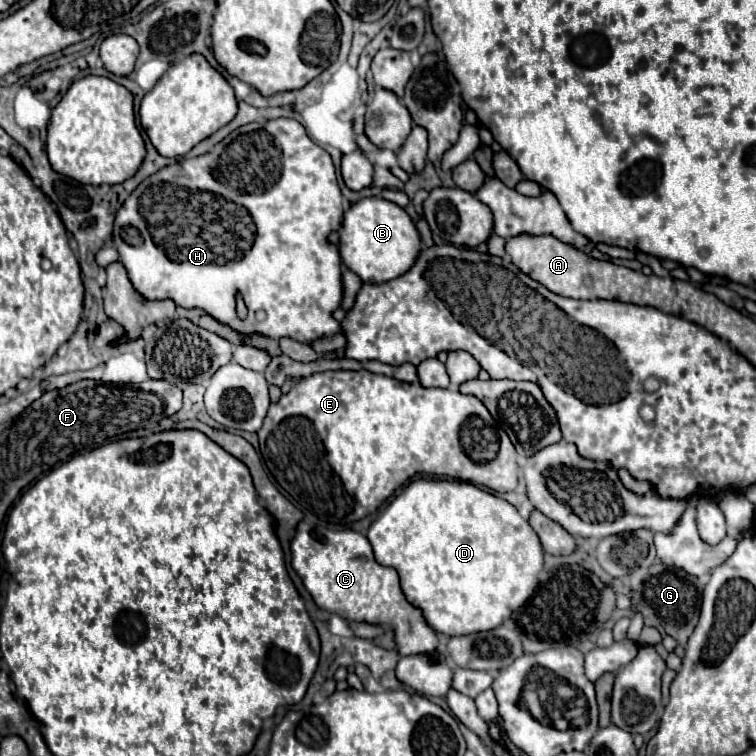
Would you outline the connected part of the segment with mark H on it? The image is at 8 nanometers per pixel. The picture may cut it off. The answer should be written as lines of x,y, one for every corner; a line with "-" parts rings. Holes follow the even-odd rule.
273,119
273,121
267,121
267,123
255,123
255,125
251,123
247,127
251,127
251,129
237,131
237,135
225,137
215,147
213,153
203,155
203,161
185,159
183,163
175,163
175,165
167,167
169,177
147,177
127,197
127,201
117,211
117,217
115,217
113,243
119,251
121,263
127,269
129,281
133,283
135,291
139,295
143,295
143,299
147,299
147,301
171,299
179,307
201,309
207,315
211,315
213,319
217,319
219,323
235,329
241,335
261,333
261,335
271,337
271,339
289,337
289,339
295,339
299,343
309,343
311,345
313,341
317,341
321,337
331,337
331,335
343,333
343,329
339,329
339,321
333,317
333,311
337,307
341,307
341,301
343,301
343,263
341,263
341,255
339,255
337,245
329,243
329,239
327,239
329,233
339,229
341,221
343,221
343,195
341,195
341,189
339,189
337,179
335,179
335,167
333,167
331,155
325,149
321,149
319,145
315,145
307,137
305,127
295,119
-
237,293
241,293
241,297
243,297
243,301
249,309
249,317
245,321
241,321
235,313
235,295

